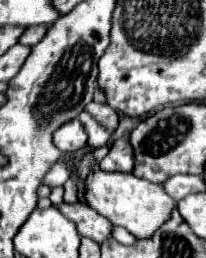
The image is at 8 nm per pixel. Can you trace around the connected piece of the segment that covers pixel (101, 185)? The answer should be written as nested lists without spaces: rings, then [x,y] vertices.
[[[96,171],[86,177],[84,201],[100,215],[104,215],[112,225],[126,227],[136,239],[152,237],[152,233],[164,221],[168,221],[176,205],[172,197],[168,197],[168,193],[164,193],[164,189],[156,183],[140,179],[134,173],[106,173],[106,171]]]

